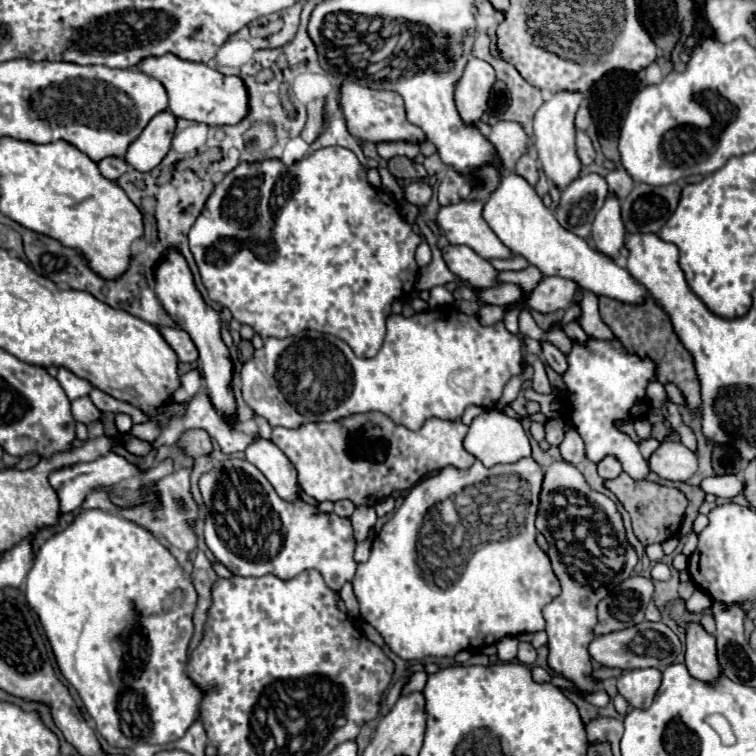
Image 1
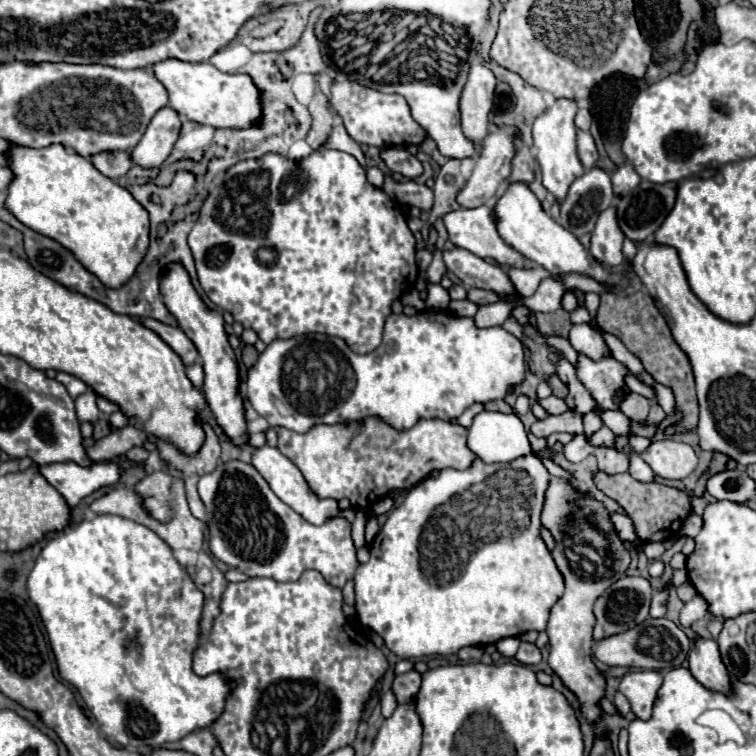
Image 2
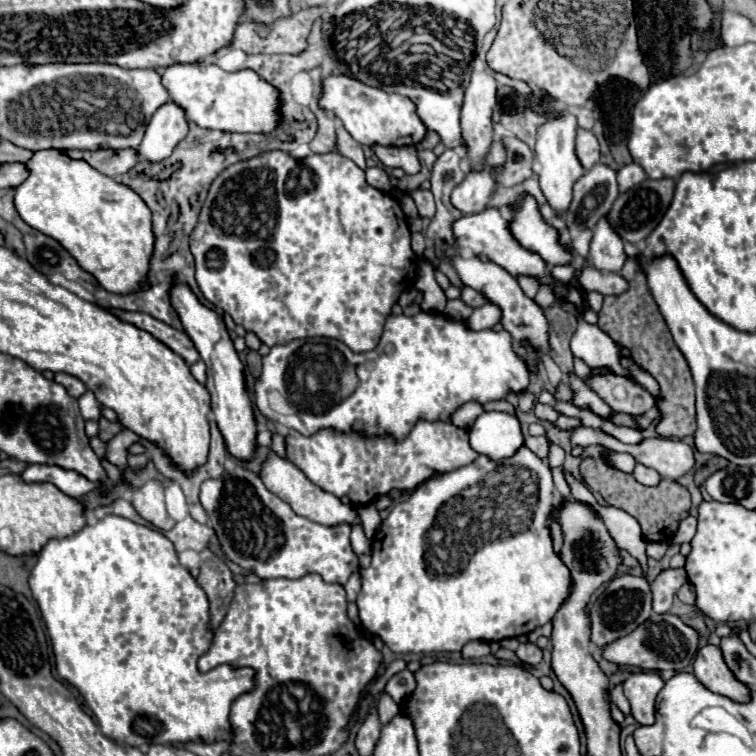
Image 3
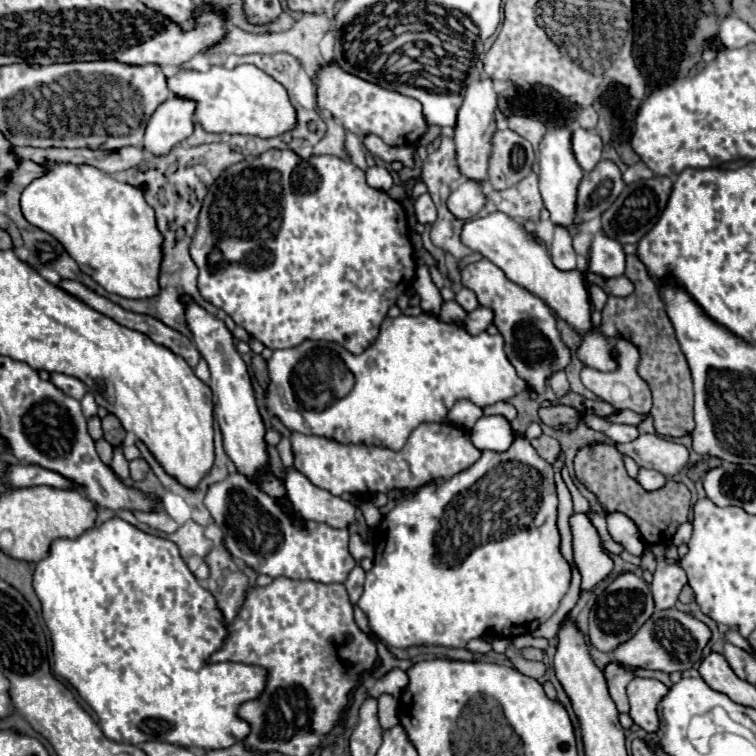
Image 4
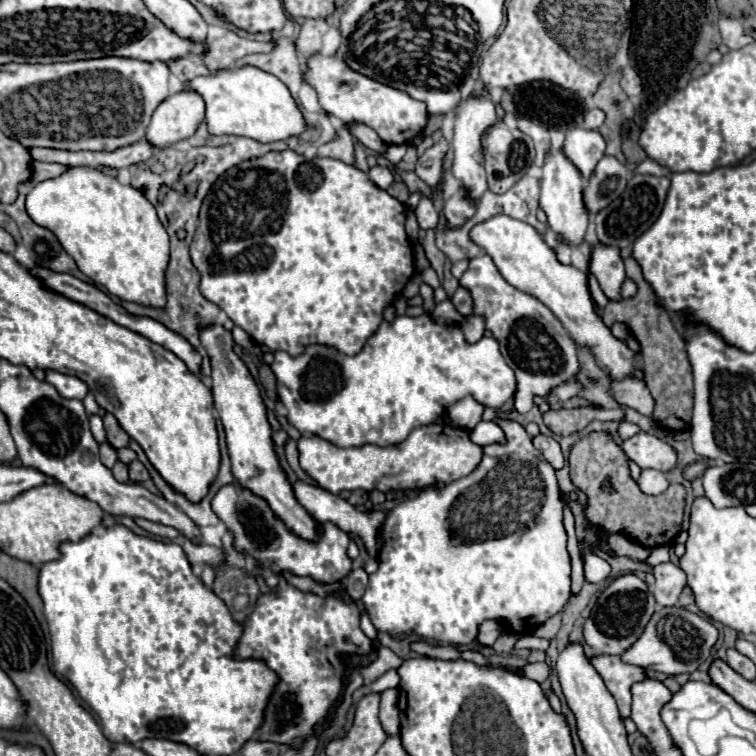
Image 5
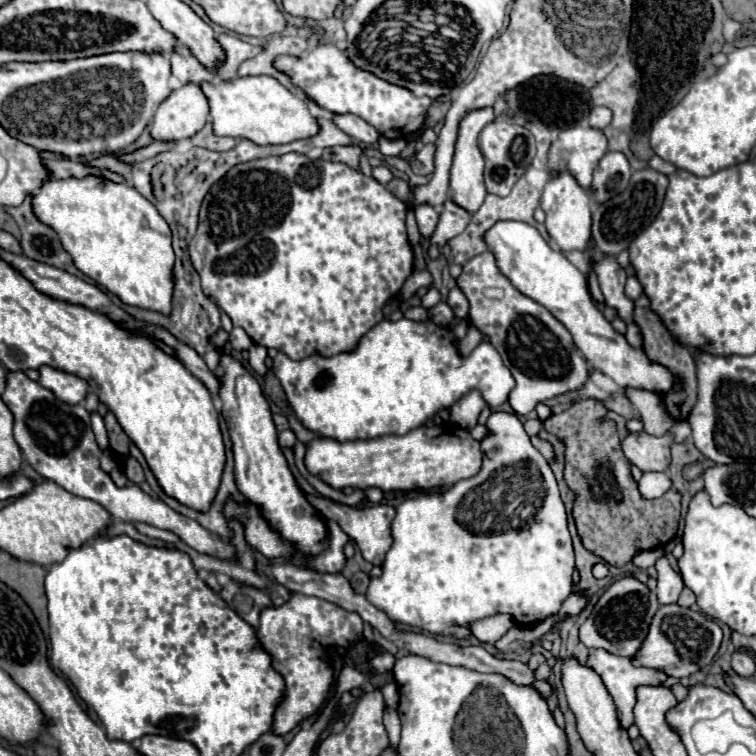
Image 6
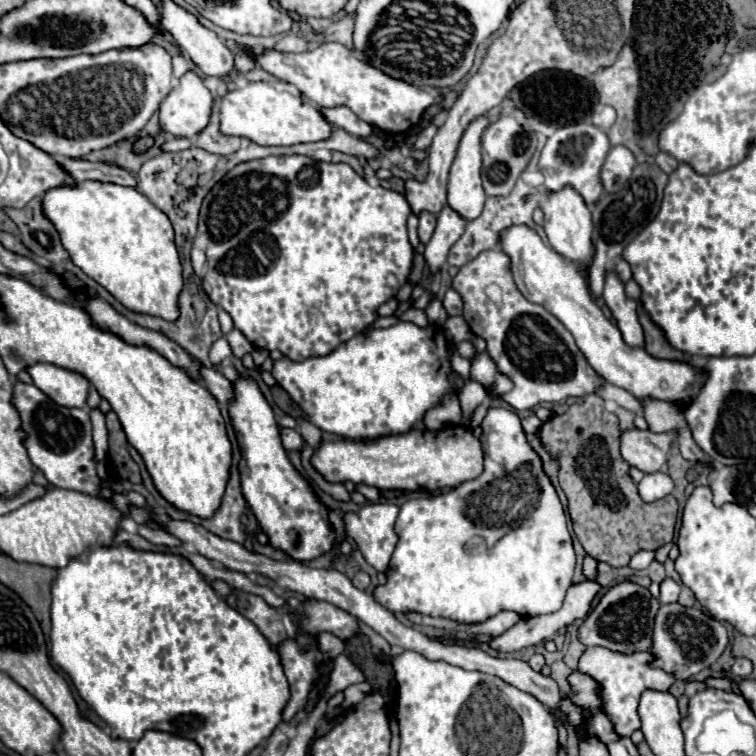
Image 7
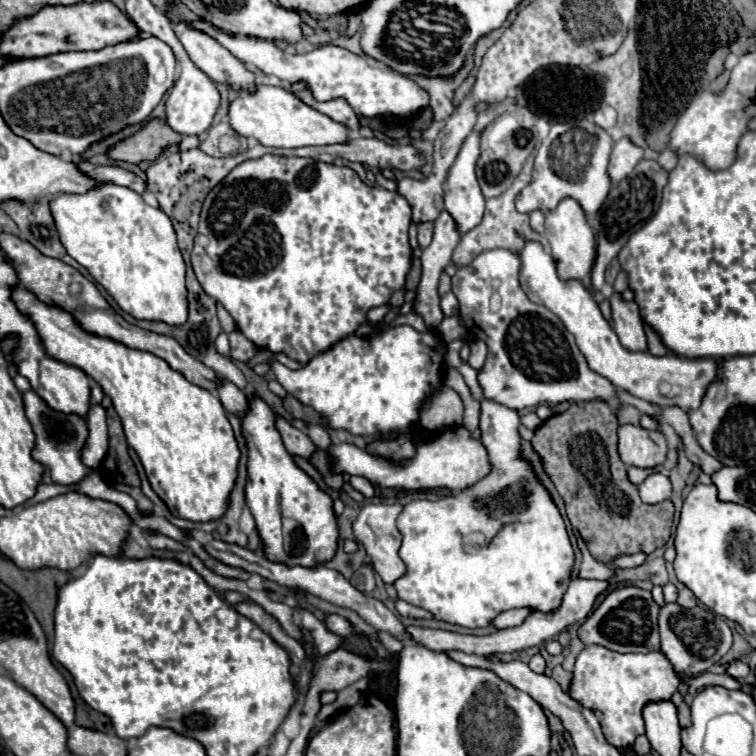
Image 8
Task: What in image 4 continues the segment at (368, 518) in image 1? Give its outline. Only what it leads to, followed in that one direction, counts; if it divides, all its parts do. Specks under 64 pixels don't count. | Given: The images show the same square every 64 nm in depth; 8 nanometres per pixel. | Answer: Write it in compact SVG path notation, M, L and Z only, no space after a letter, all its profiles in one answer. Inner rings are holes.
M352 534L352 536L350 536L350 554L354 556L356 562L360 562L360 560L366 558L366 556L370 556L372 550L374 550L374 548L372 548L368 542L364 542L358 534Z

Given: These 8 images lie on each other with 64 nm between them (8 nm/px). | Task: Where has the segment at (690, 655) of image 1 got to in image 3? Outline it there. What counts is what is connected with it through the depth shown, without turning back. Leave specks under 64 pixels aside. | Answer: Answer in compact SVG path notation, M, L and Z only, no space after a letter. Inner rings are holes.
M712 644L700 648L694 660L694 674L708 690L728 696L734 702L750 702L750 688L740 684L740 680L732 676L730 668L724 664L724 658L720 656L720 648Z

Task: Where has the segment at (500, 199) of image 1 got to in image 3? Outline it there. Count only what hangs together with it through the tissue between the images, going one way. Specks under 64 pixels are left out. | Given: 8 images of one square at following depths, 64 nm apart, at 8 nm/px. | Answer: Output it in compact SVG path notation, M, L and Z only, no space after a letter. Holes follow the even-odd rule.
M524 198L520 202L510 228L524 248L538 252L550 266L574 260L574 256L558 244L558 232L542 220L538 206L532 198Z

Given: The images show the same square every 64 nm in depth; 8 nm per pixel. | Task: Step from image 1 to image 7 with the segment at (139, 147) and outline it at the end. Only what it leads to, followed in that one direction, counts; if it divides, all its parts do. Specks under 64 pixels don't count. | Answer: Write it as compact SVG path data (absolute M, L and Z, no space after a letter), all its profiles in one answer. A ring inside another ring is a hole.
M188 70L180 84L160 104L162 130L172 136L194 138L210 120L214 94L206 88L196 70Z

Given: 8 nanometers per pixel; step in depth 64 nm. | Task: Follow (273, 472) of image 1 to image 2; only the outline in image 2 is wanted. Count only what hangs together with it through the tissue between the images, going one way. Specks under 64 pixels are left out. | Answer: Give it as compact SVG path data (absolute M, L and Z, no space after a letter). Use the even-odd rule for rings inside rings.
M262 446L254 452L254 458L252 458L252 466L262 474L262 478L268 482L268 486L272 488L272 492L282 500L286 502L290 508L294 508L296 512L300 512L300 516L304 516L308 522L312 524L324 524L326 520L330 518L346 518L346 520L354 520L354 510L348 508L348 510L340 510L338 502L332 500L332 498L318 498L308 482L304 480L302 472L284 456L280 454L278 448L272 448L272 446Z

